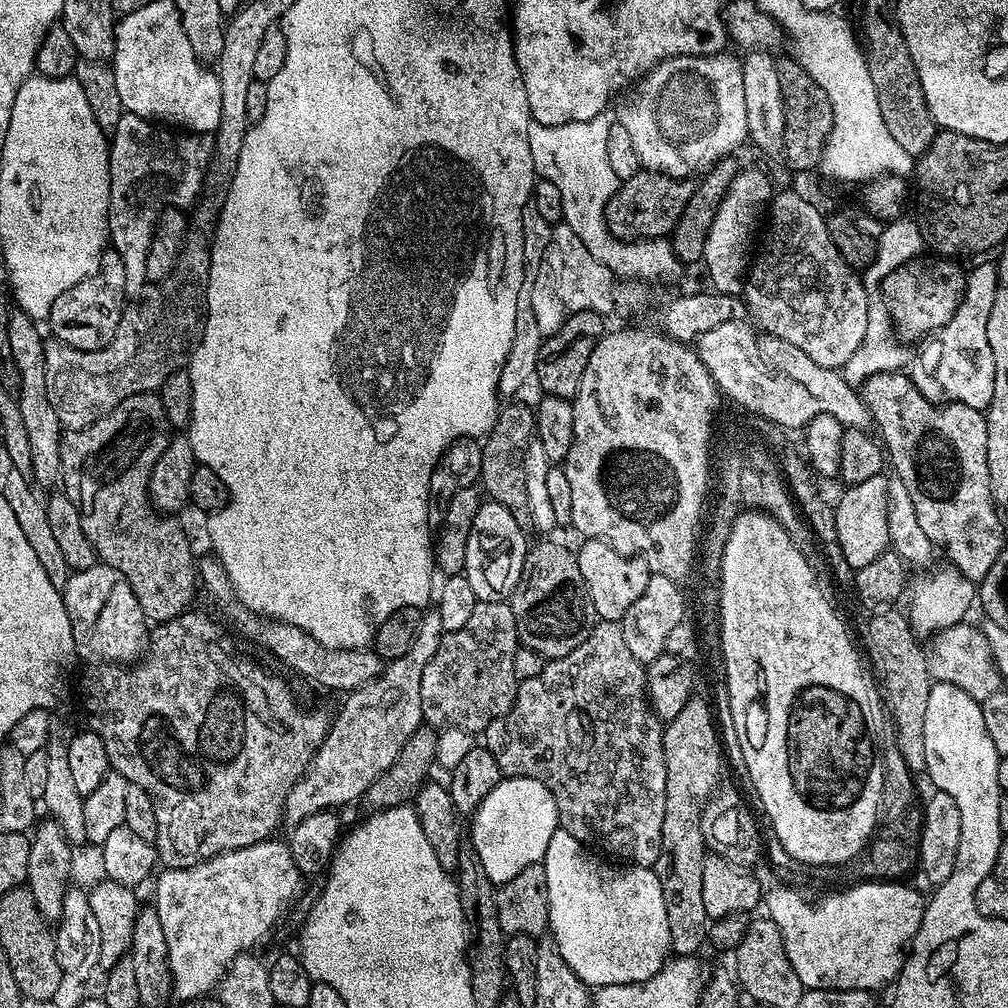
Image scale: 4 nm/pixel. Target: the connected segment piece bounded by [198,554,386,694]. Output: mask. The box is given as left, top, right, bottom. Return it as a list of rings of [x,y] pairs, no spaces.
[[[208,554],[205,560],[201,559],[198,564],[198,578],[202,588],[216,599],[216,604],[249,636],[257,640],[268,652],[273,652],[282,663],[292,671],[298,672],[302,677],[318,684],[322,688],[329,688],[332,692],[347,694],[356,688],[366,686],[374,678],[378,678],[384,671],[385,661],[371,647],[363,648],[327,648],[322,646],[306,630],[298,630],[298,626],[290,626],[281,620],[269,620],[250,611],[245,604],[236,599],[232,590],[226,570],[220,565],[215,555]]]

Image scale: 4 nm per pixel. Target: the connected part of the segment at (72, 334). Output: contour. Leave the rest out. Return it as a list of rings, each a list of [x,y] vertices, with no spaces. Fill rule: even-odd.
[[[105,250],[98,257],[98,267],[95,272],[86,277],[85,280],[78,280],[72,283],[69,288],[64,289],[62,294],[54,298],[54,302],[48,309],[47,327],[52,327],[51,335],[62,344],[69,344],[83,352],[93,352],[103,348],[116,337],[116,327],[124,315],[126,307],[126,293],[124,283],[126,282],[126,270],[122,266],[122,258],[114,250]]]

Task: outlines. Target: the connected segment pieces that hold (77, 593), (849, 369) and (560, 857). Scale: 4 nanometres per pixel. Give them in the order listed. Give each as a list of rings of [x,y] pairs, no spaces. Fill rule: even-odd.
[[[97,562],[81,572],[73,571],[62,590],[66,614],[70,614],[70,626],[74,634],[76,651],[81,657],[97,656],[100,662],[136,662],[141,659],[150,636],[150,624],[144,615],[142,606],[138,606],[138,598],[134,598],[134,590],[118,570],[110,565]]]
[[[906,216],[889,221],[887,226],[876,238],[875,257],[863,271],[862,279],[864,288],[867,290],[867,324],[866,337],[858,351],[854,352],[849,362],[844,364],[840,373],[844,381],[854,389],[865,383],[876,373],[895,372],[903,369],[911,359],[911,351],[902,344],[904,343],[895,329],[892,316],[889,314],[888,303],[882,292],[879,292],[882,282],[898,268],[903,269],[906,262],[910,261],[921,249],[923,249],[923,236],[920,232],[919,223],[913,218]]]
[[[557,827],[554,838],[550,838],[550,846],[546,846],[546,854],[542,861],[546,870],[546,890],[548,891],[548,926],[550,939],[556,945],[556,949],[562,954],[566,966],[574,970],[574,974],[582,983],[589,986],[602,984],[633,984],[649,980],[651,976],[658,974],[664,969],[666,961],[670,956],[672,939],[670,938],[670,922],[666,922],[666,898],[662,898],[662,886],[658,882],[655,871],[652,868],[638,868],[635,866],[616,866],[611,868],[599,860],[599,855],[593,854],[574,834],[570,834],[565,828]]]

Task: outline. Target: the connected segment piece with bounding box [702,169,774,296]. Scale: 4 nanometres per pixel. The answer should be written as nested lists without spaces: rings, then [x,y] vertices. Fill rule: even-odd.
[[[743,169],[737,173],[730,190],[719,204],[718,214],[711,223],[710,234],[707,236],[706,246],[703,247],[702,264],[703,267],[706,266],[713,291],[726,296],[743,293],[746,271],[750,264],[750,248],[752,246],[753,249],[754,236],[759,222],[761,225],[763,210],[771,201],[773,194],[774,187],[772,188],[769,178],[762,171]]]

